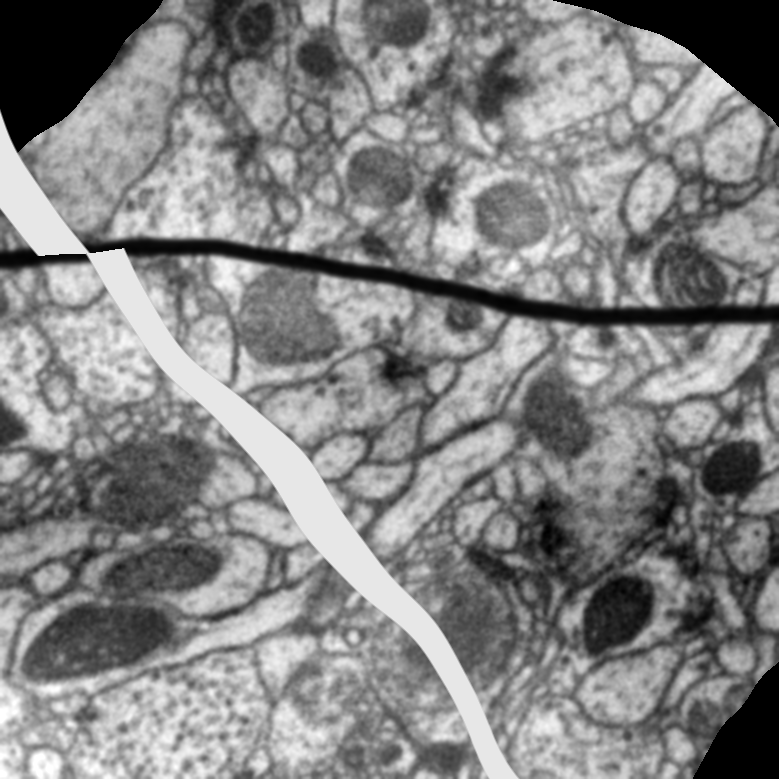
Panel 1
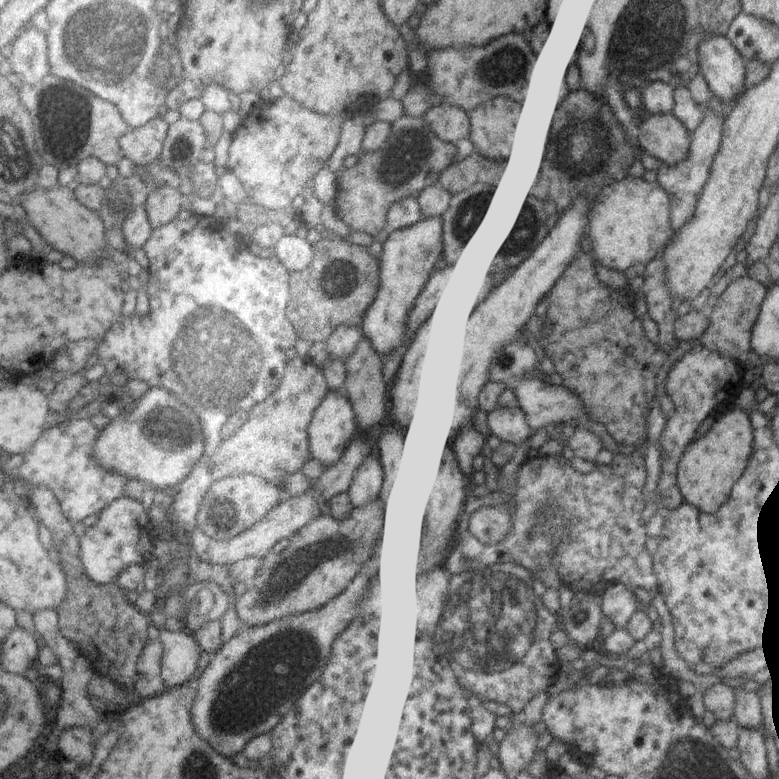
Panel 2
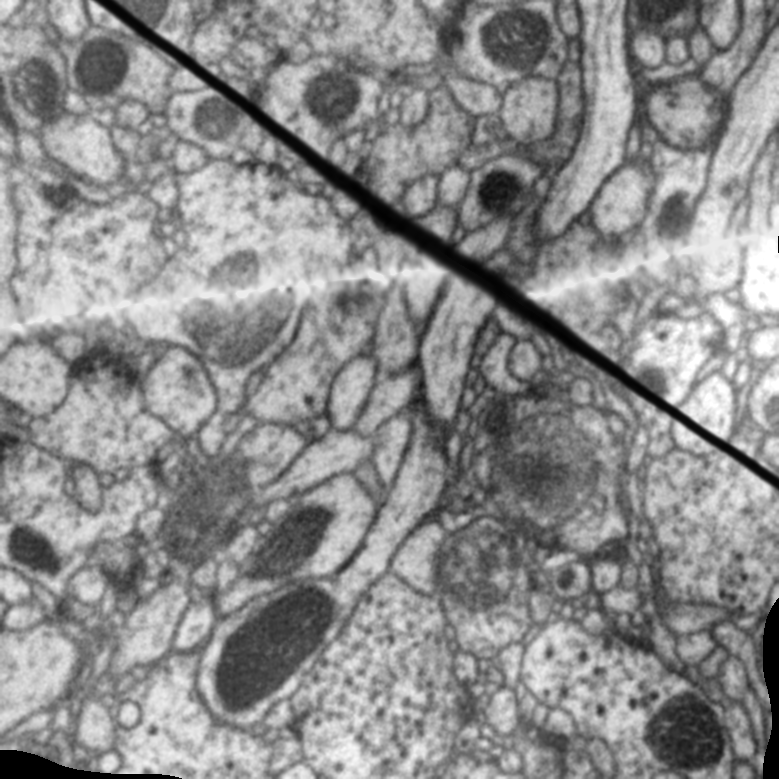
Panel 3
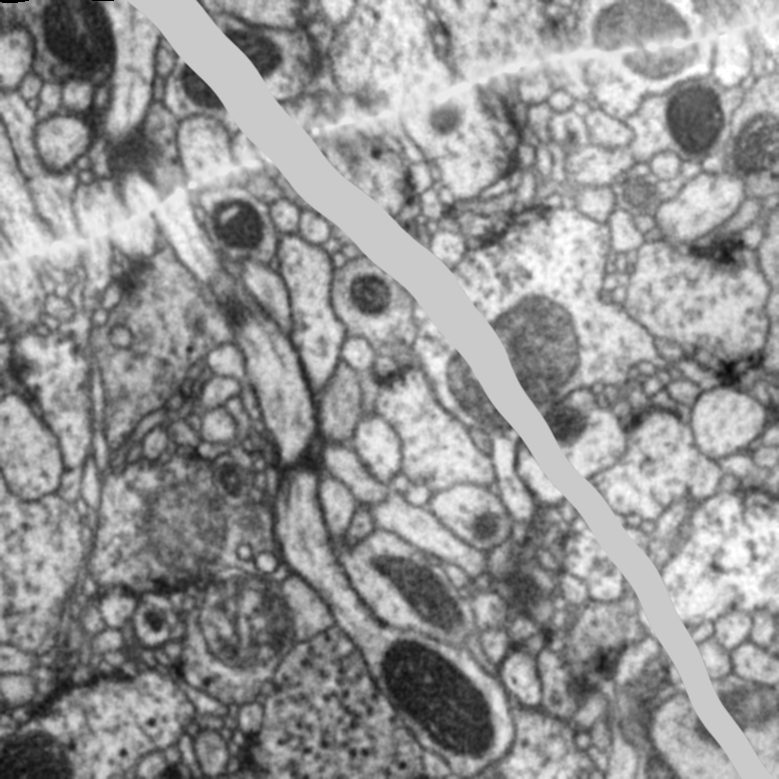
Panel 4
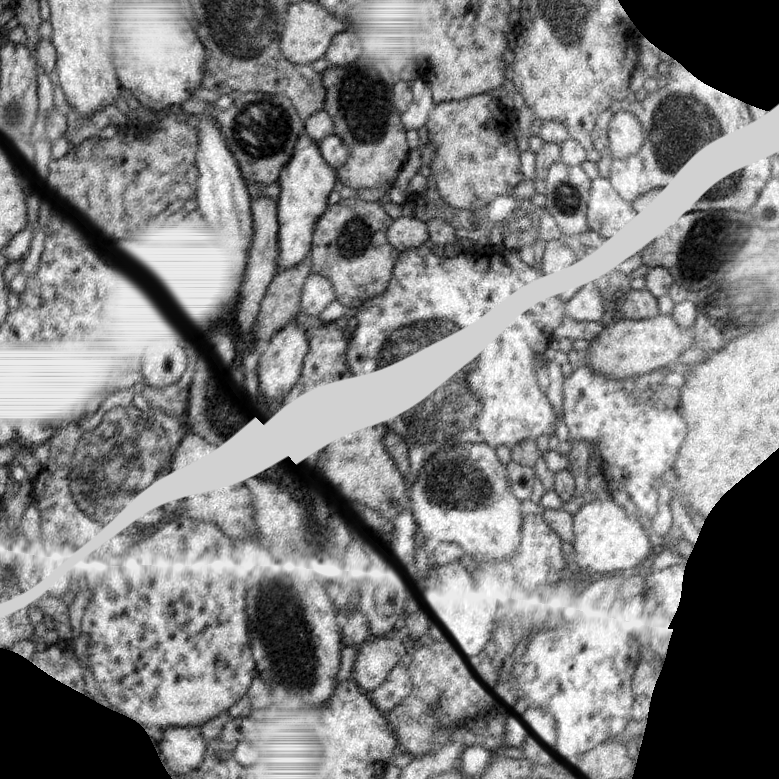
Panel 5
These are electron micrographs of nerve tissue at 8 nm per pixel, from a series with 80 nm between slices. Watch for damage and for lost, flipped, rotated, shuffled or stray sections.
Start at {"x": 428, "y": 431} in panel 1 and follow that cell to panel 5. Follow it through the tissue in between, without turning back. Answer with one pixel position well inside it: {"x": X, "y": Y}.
{"x": 308, "y": 182}

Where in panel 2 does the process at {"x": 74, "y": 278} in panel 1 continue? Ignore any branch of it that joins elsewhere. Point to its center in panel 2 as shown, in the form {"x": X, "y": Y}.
{"x": 10, "y": 419}

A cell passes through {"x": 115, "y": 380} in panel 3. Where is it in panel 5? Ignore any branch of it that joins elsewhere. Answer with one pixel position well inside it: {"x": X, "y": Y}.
{"x": 539, "y": 559}

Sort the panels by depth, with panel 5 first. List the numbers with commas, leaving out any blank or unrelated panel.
5, 2, 4, 3, 1

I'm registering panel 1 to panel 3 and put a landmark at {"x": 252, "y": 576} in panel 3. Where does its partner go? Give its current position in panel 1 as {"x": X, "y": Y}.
{"x": 134, "y": 567}

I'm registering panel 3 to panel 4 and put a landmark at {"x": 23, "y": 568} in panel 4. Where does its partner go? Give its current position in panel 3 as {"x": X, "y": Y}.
{"x": 700, "y": 525}

